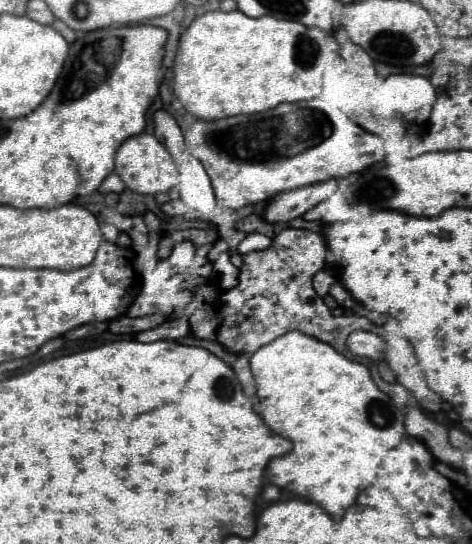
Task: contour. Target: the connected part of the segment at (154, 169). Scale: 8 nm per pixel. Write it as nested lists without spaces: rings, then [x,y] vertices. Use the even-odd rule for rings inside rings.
[[[137,134],[127,138],[115,156],[115,174],[125,186],[139,194],[161,194],[179,182],[179,172],[165,146],[153,134]]]

